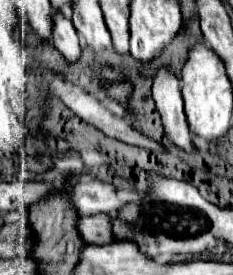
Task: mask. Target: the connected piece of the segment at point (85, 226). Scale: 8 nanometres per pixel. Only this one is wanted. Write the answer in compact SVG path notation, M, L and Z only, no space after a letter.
M111 214L83 216L79 220L79 232L81 232L85 242L111 244L111 242L115 242L115 236L113 236L113 216Z

